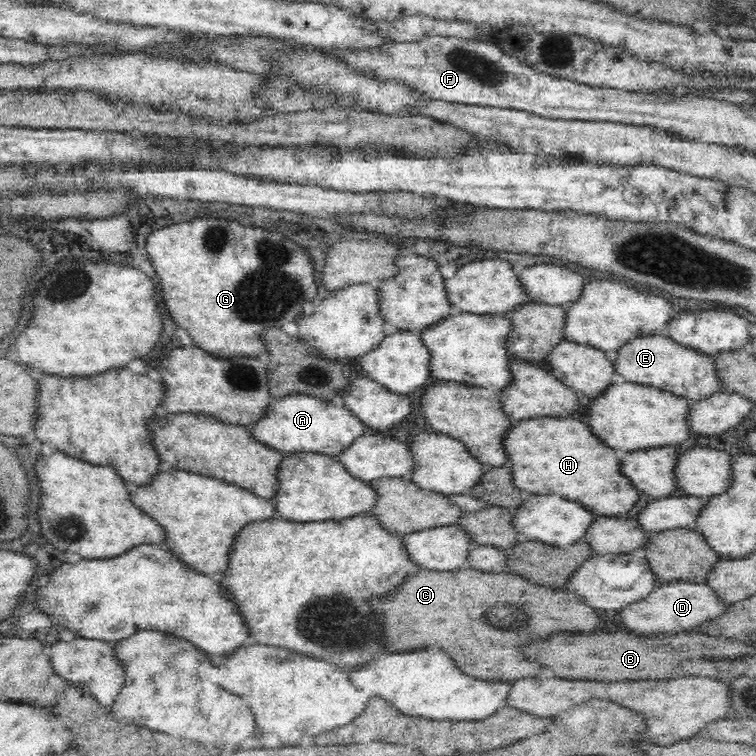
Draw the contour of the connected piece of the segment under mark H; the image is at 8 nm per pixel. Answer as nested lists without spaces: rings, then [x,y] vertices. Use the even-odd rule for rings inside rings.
[[[541,416],[517,423],[504,434],[504,453],[512,462],[512,482],[532,494],[560,494],[580,503],[592,516],[625,515],[639,499],[636,487],[620,473],[620,455],[592,434],[581,418]]]

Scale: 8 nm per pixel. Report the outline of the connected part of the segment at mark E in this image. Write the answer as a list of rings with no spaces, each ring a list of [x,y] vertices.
[[[650,335],[634,338],[618,350],[614,370],[624,380],[637,385],[650,385],[693,403],[721,389],[712,357],[677,344],[668,336]]]

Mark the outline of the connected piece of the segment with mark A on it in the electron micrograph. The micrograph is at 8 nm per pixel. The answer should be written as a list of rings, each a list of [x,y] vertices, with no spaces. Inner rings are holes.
[[[291,393],[284,398],[278,398],[274,404],[270,402],[264,416],[248,425],[250,435],[255,441],[258,441],[275,451],[282,453],[282,458],[296,452],[320,453],[325,455],[338,456],[344,452],[356,438],[365,434],[364,425],[360,419],[352,414],[349,408],[344,404],[332,402],[319,398],[314,398],[306,393]]]

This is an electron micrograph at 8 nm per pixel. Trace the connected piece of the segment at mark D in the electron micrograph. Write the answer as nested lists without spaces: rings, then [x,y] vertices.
[[[672,581],[658,584],[646,598],[626,604],[618,614],[622,618],[622,624],[631,631],[641,635],[668,635],[692,631],[700,624],[724,614],[728,605],[720,602],[714,596],[714,590],[704,583],[692,583],[690,581]]]

